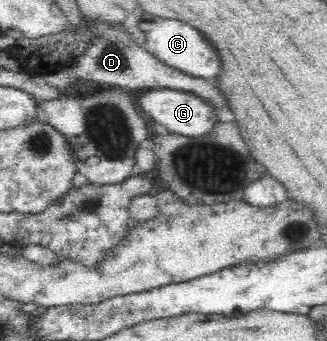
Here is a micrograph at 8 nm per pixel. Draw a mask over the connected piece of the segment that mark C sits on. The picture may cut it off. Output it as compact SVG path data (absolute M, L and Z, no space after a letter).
M154 18L137 24L145 34L143 47L166 66L175 68L191 77L210 79L220 72L220 58L211 42L193 26L168 18Z

